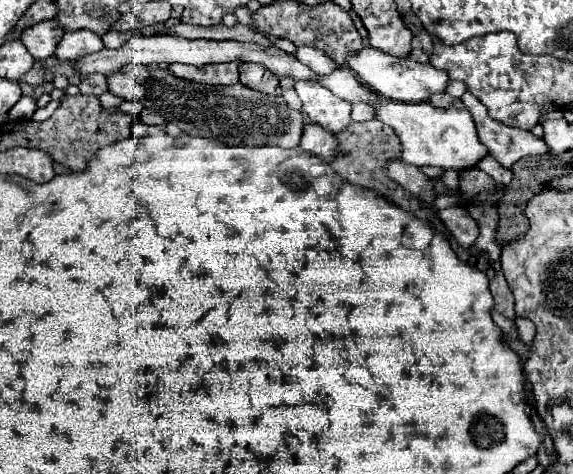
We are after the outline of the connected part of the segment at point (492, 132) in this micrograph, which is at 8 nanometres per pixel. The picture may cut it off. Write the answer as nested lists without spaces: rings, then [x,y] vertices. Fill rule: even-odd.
[[[465,92],[461,96],[461,102],[465,104],[465,110],[473,116],[477,124],[477,134],[481,136],[481,144],[489,148],[489,154],[507,170],[523,158],[523,156],[543,156],[549,154],[545,148],[545,142],[537,136],[533,136],[527,130],[521,128],[509,128],[505,124],[499,124],[497,120],[489,118],[487,108],[473,96],[471,92]]]

